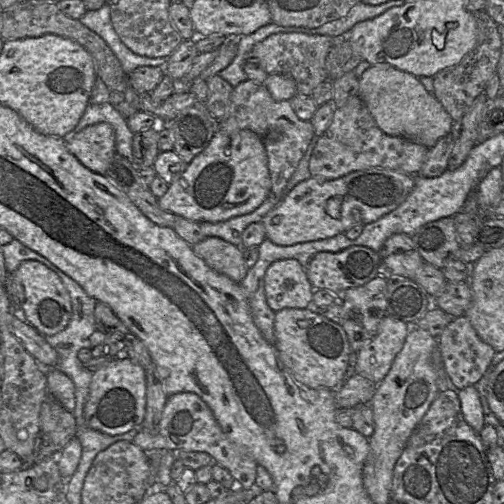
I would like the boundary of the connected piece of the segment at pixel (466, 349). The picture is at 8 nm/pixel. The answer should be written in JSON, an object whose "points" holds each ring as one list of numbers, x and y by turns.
{"points":[[465,316,454,317,438,338,439,357,450,385,461,390,475,385,486,372,496,351,482,341]]}

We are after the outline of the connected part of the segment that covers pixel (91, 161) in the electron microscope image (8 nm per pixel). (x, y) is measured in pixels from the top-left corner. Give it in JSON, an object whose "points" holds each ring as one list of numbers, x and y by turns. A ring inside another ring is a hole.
{"points":[[100,122,65,137,66,146,82,165,94,173,105,175,116,153,113,127]]}

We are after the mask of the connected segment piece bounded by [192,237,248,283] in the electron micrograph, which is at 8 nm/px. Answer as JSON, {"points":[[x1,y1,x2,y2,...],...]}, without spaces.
{"points":[[205,237,193,245,192,249,214,271,226,275,237,283,241,283,245,278,248,267,241,247,218,237]]}

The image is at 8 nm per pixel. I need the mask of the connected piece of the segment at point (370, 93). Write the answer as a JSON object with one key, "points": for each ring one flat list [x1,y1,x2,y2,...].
{"points":[[387,63,371,65,359,78,359,94,378,127,387,135,409,139,433,147,439,139,450,135,453,120,436,97,428,92,419,78]]}

